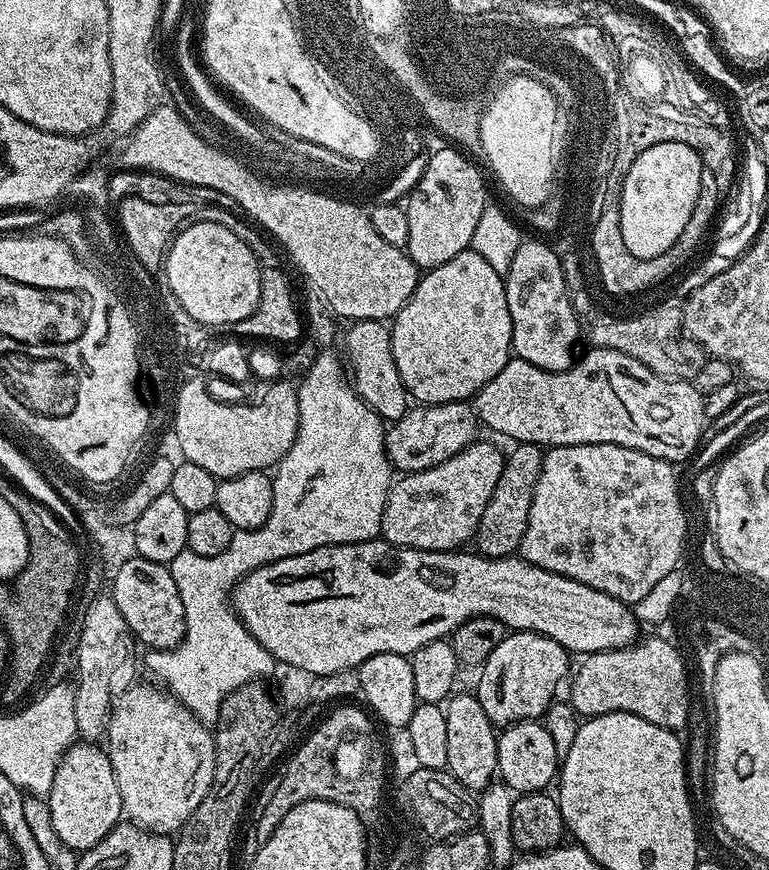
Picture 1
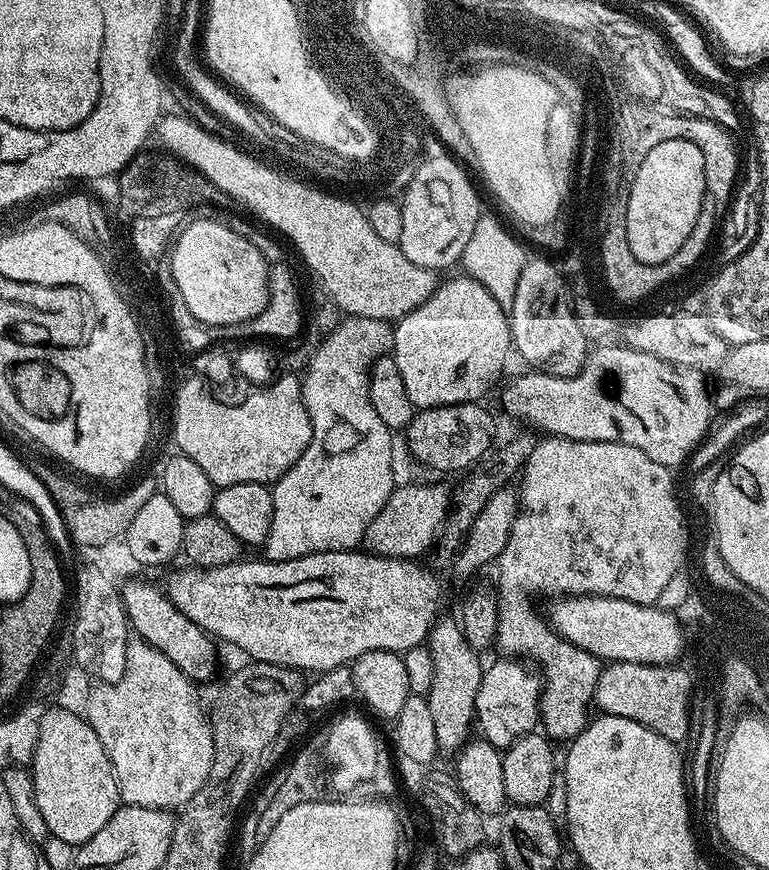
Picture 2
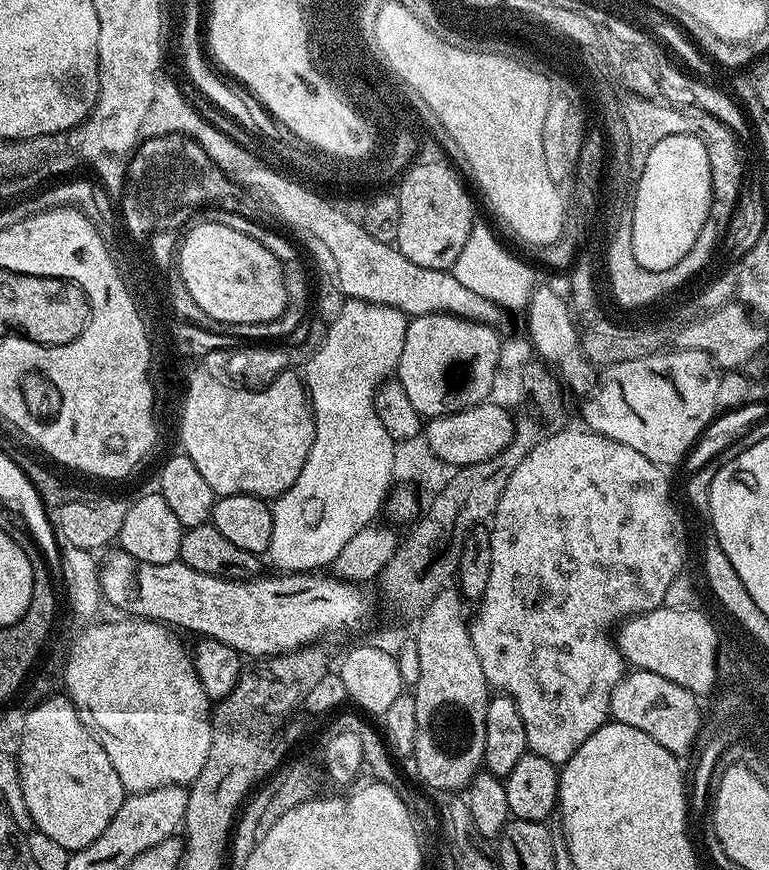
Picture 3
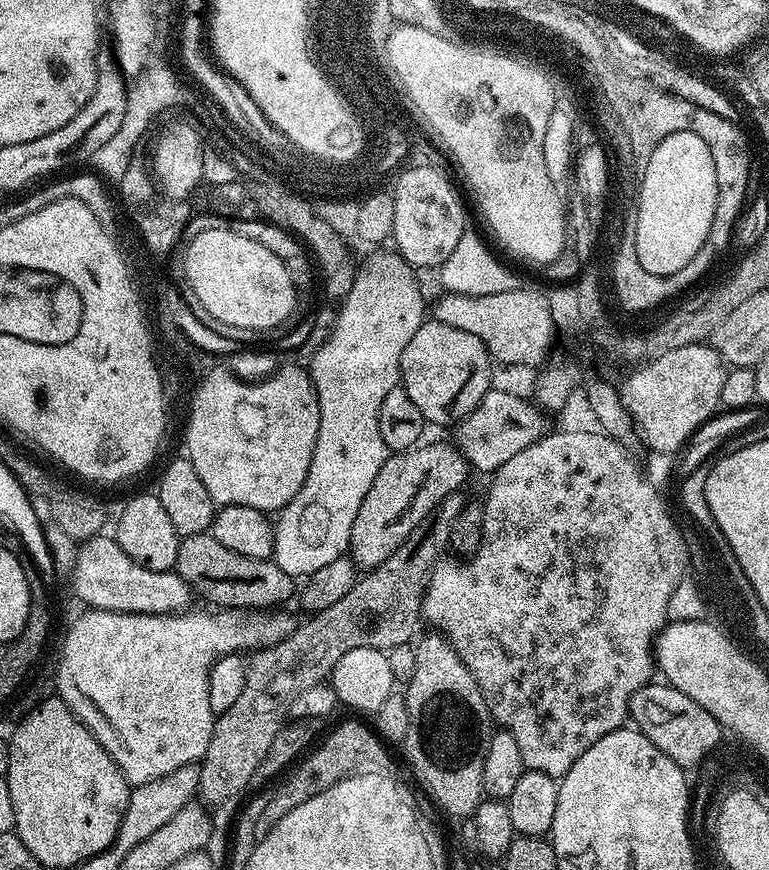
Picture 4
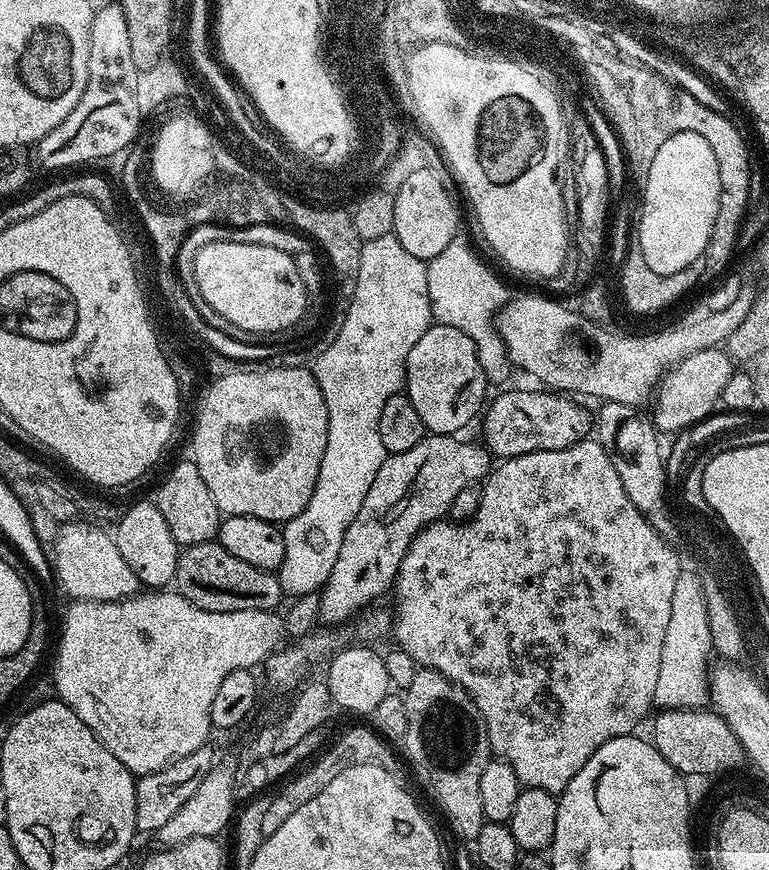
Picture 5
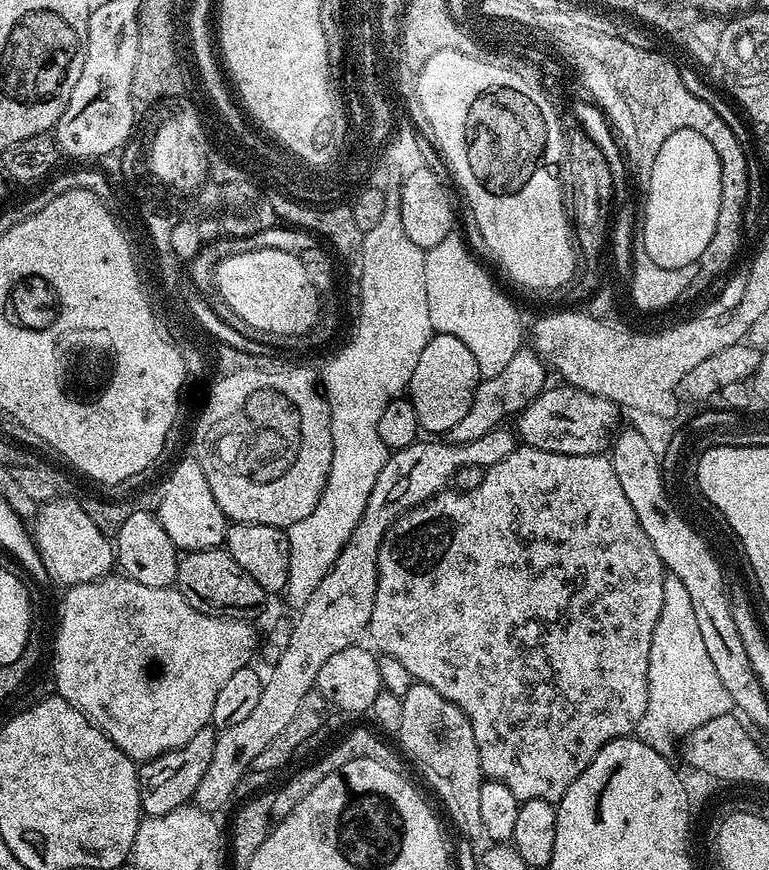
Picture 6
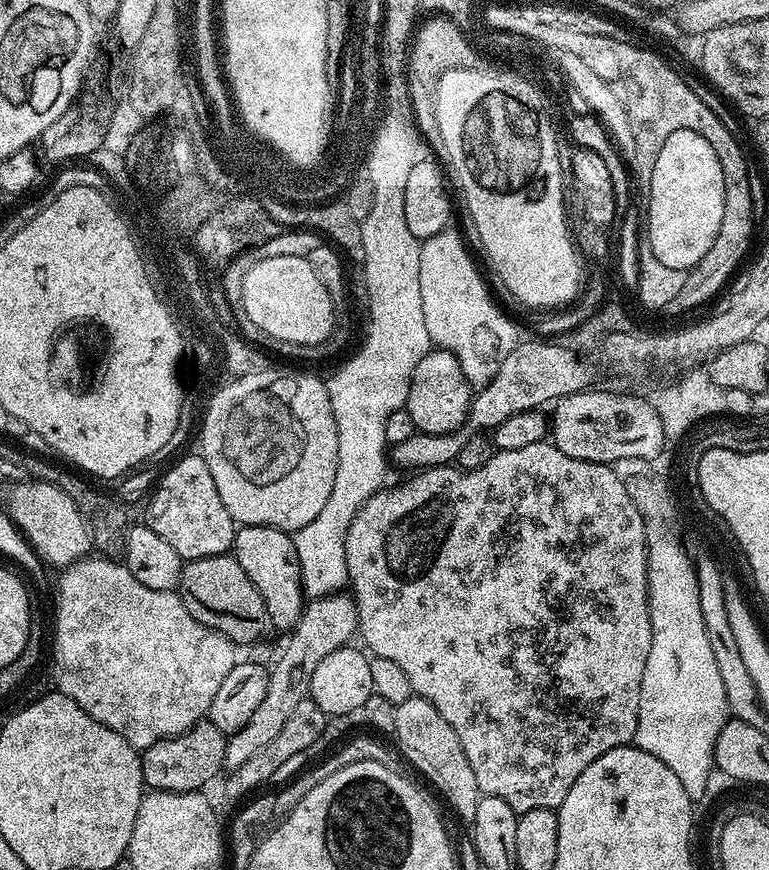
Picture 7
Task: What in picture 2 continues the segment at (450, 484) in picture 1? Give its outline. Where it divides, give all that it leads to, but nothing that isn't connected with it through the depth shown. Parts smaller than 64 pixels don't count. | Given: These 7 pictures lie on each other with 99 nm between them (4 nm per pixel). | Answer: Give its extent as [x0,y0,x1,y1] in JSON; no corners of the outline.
[363,484,452,560]

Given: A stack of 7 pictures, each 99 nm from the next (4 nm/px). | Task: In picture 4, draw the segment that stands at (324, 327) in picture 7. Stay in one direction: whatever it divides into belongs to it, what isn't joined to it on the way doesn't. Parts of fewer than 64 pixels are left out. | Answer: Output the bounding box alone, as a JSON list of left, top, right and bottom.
[183,227,298,329]

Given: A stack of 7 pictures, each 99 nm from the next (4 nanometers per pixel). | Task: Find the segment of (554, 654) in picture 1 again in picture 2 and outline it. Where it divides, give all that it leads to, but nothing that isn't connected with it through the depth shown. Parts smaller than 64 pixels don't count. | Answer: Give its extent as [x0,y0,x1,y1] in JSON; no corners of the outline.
[474,659,542,750]

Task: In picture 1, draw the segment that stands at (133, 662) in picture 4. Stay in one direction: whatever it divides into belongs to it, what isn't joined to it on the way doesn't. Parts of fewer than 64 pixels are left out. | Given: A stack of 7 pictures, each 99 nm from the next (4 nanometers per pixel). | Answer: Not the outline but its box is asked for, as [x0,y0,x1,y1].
[106,684,216,834]

